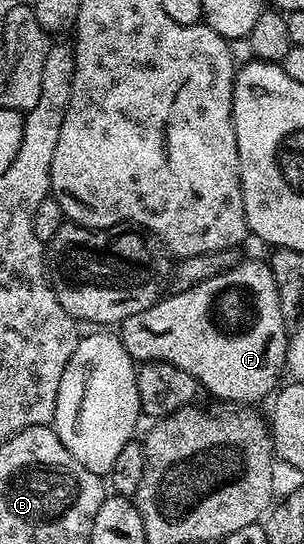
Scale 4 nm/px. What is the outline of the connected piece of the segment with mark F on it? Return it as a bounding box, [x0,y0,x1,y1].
[120,259,288,405]

